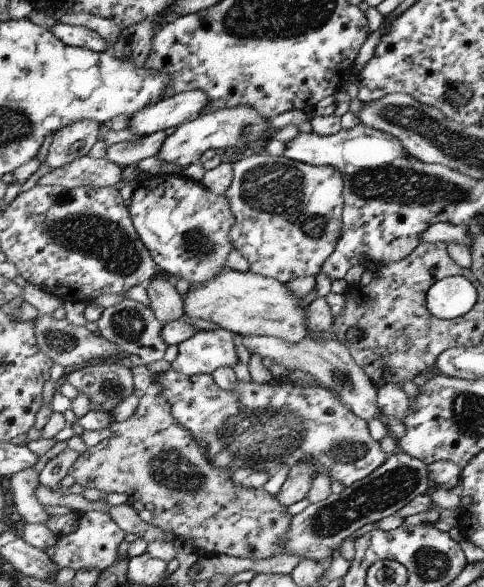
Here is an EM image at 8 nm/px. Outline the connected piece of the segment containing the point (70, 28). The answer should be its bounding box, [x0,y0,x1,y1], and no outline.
[49,23,109,52]

